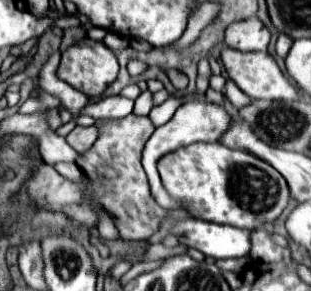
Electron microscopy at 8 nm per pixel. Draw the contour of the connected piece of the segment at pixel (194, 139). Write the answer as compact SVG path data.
M185 103L181 105L175 115L161 127L155 129L155 133L151 135L151 139L147 141L145 149L143 149L143 169L149 177L149 185L151 185L151 195L155 197L155 201L165 209L181 209L181 205L177 203L172 197L167 195L167 191L163 189L161 185L161 179L159 179L159 173L157 173L157 161L179 149L179 147L185 147L185 145L191 145L191 143L199 143L199 141L217 141L219 135L223 135L223 131L227 131L227 123L231 123L231 117L227 115L227 111L221 107L221 105L211 105L211 103Z

